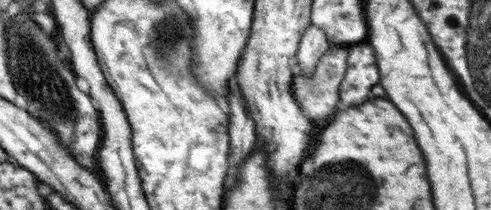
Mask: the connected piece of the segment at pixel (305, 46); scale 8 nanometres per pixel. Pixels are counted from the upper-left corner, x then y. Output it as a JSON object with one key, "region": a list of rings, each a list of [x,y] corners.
{"region":[[[310,23],[310,26],[305,30],[304,36],[301,38],[299,49],[296,53],[298,70],[302,71],[307,77],[311,77],[320,57],[330,46],[325,32]]]}

